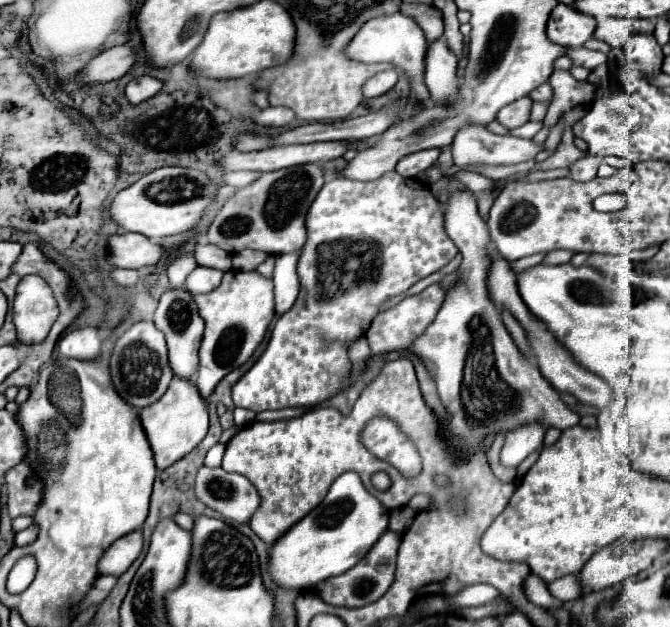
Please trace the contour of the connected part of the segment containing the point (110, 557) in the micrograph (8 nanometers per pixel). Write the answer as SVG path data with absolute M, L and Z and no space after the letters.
M130 532L122 536L118 542L114 542L98 560L98 572L120 576L128 570L128 566L138 558L142 548L142 532Z

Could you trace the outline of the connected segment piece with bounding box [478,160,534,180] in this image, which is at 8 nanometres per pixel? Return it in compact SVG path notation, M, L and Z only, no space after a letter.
M526 160L526 162L522 162L522 164L482 168L482 172L478 172L478 174L486 176L486 178L492 178L492 180L502 180L502 178L506 178L506 176L510 176L510 174L516 174L516 172L526 172L526 170L530 170L532 166L534 166L534 160Z

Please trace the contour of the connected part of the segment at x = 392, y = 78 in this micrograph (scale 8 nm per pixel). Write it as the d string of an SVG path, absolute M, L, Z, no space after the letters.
M384 70L374 74L370 80L366 80L366 84L362 86L362 94L364 98L374 98L380 94L386 94L398 80L398 72L396 70Z

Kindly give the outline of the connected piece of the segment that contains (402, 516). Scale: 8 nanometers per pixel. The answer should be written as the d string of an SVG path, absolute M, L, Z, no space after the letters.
M408 506L392 510L392 512L390 512L390 530L402 534L402 532L412 524L414 516L416 516L416 512L414 512L412 508L408 508Z

